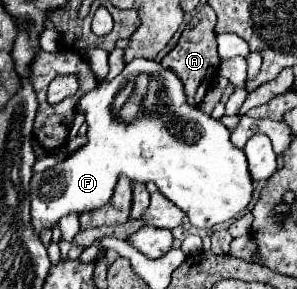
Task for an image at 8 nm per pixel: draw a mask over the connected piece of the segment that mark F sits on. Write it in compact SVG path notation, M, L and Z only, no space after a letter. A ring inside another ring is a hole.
M147 59L131 61L113 81L99 81L93 91L85 93L77 103L77 111L85 113L89 143L61 161L53 171L35 173L31 179L31 215L37 235L45 227L53 229L67 213L93 211L105 205L113 195L119 175L141 183L153 181L197 229L233 221L251 203L253 179L245 153L229 141L229 129L221 121L187 105L181 81L173 71L165 71L161 63ZM139 75L155 77L161 83L157 103L143 107L135 121L123 121L113 111L113 101Z

